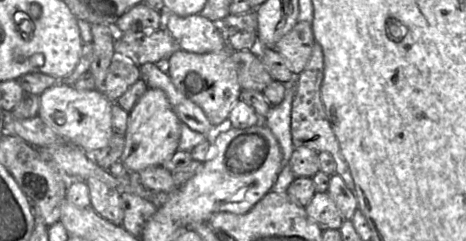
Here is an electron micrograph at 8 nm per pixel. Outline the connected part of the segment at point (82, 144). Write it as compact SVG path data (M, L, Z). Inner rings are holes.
M59 82L40 95L38 116L63 140L93 155L105 148L114 131L112 128L113 102L102 90L78 90Z

